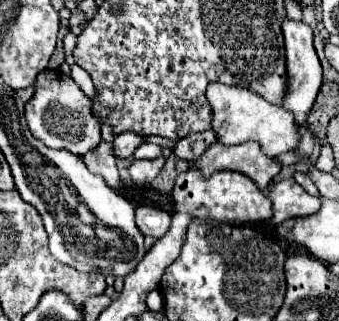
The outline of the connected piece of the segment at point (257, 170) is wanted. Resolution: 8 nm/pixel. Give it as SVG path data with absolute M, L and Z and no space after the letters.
M215 141L205 149L203 157L193 161L193 167L203 173L203 177L211 177L213 171L239 171L255 181L259 189L265 189L275 175L279 175L281 165L265 157L257 143L241 143L241 145L223 145Z

